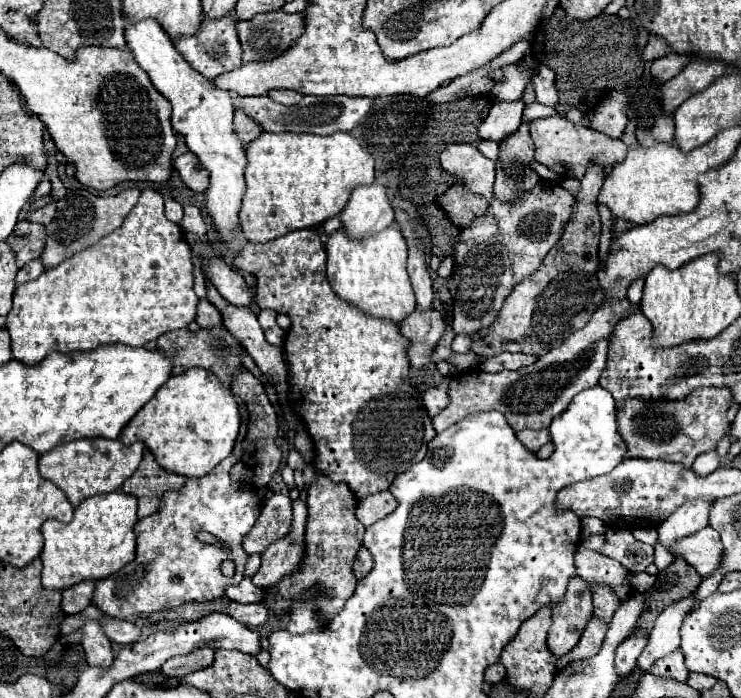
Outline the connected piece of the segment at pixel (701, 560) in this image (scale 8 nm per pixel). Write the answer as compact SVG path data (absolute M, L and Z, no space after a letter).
M711 527L701 529L693 535L677 539L671 545L671 553L675 557L683 557L701 577L711 575L719 567L719 559L723 553L723 543L719 533Z

